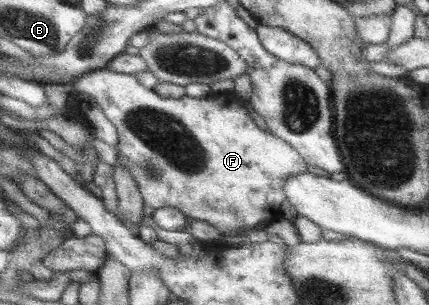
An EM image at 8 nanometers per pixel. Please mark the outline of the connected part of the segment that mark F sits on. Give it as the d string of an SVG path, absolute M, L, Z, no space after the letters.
M108 68L90 71L90 73L82 75L82 77L76 78L73 81L79 87L80 93L90 94L98 102L102 110L104 110L106 117L118 127L118 149L120 150L122 162L124 162L124 166L128 166L132 178L135 178L136 182L138 182L145 204L152 209L166 208L166 206L178 208L178 210L181 210L189 218L207 222L222 234L230 234L230 232L236 232L236 230L257 228L258 224L279 219L279 208L282 208L282 202L284 200L288 200L285 188L286 179L292 175L298 175L308 170L308 162L304 160L301 152L298 152L298 149L295 149L293 145L286 142L282 137L276 136L270 130L262 130L247 114L245 108L242 106L242 102L238 101L238 98L234 98L234 96L217 94L215 92L212 96L204 99L193 98L192 96L184 96L178 99L163 98L158 92L154 91L154 88L150 89L142 86L135 75L112 72Z

